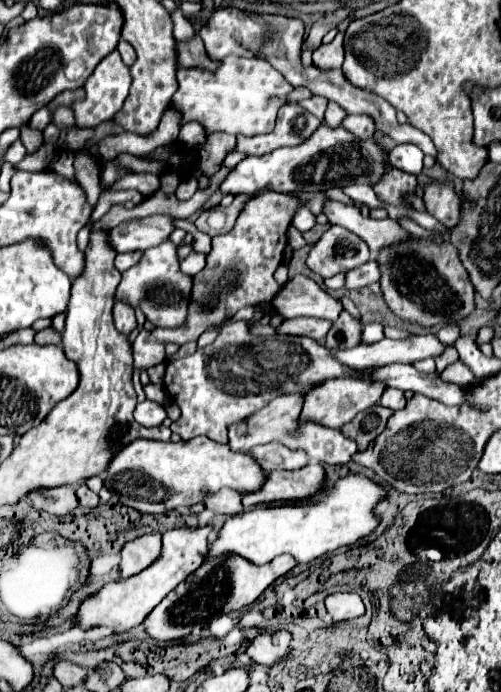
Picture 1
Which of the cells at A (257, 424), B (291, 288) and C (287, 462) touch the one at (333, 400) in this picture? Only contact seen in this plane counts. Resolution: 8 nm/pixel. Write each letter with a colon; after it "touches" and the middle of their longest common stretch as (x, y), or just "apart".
A: touches (311, 420)
B: apart
C: apart

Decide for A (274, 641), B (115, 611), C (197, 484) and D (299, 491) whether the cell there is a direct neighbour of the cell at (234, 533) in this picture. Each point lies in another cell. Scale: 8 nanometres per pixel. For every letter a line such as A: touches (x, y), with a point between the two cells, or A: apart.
A: apart
B: touches (206, 553)
C: apart
D: touches (271, 505)

